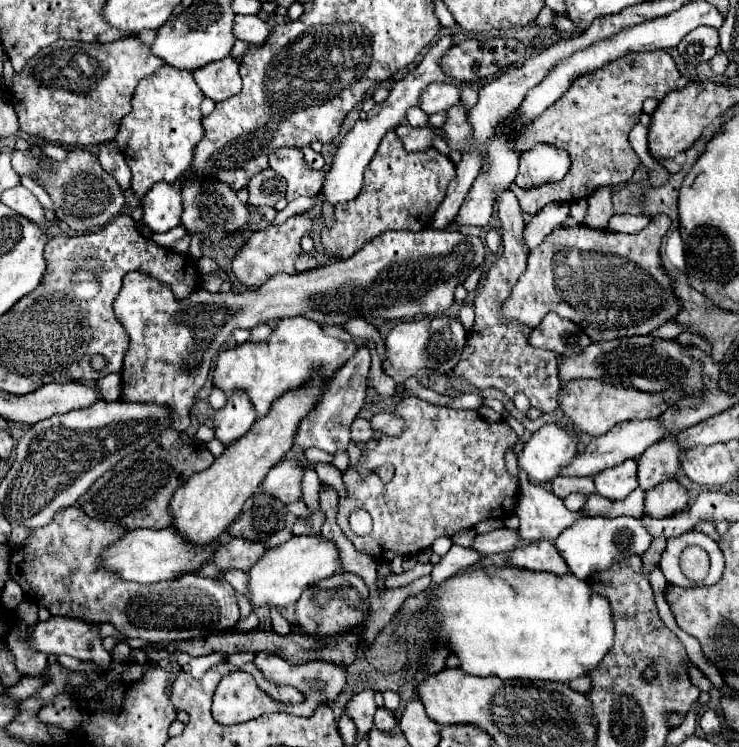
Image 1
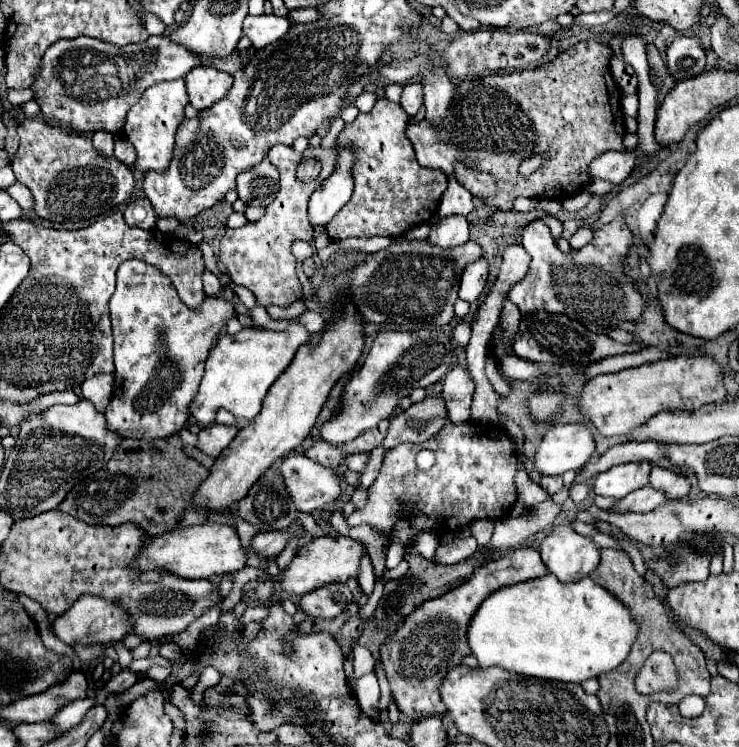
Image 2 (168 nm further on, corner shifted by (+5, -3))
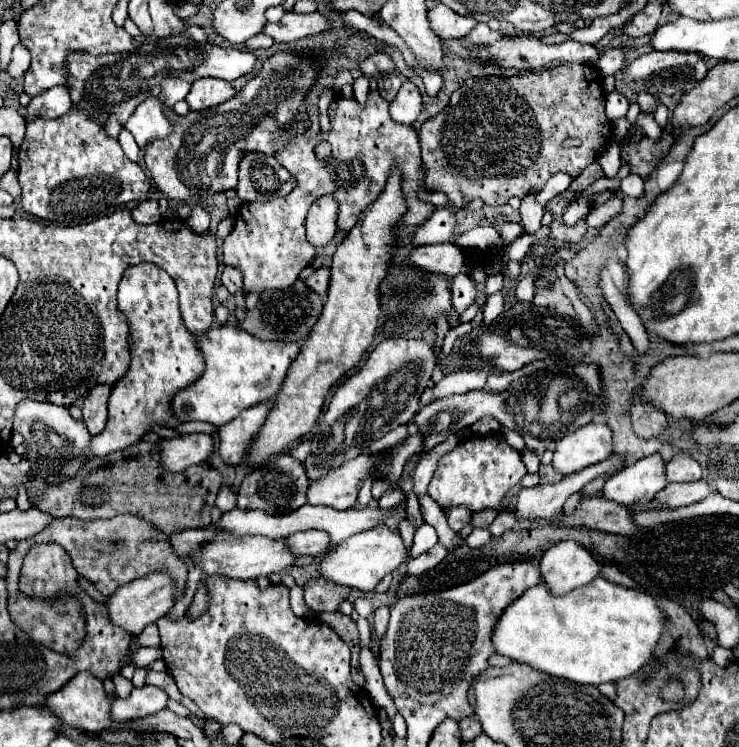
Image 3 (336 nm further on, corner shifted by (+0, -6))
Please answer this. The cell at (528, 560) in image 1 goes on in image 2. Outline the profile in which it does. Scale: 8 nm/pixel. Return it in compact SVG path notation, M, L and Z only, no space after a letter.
M521 547L501 555L497 561L487 561L465 583L445 593L443 597L427 601L421 609L415 609L403 621L403 627L397 629L393 637L381 647L381 661L387 673L387 681L391 685L393 699L401 713L405 713L411 721L435 713L441 715L445 711L445 705L439 697L439 685L447 671L457 667L461 659L469 655L465 631L475 609L483 603L483 599L489 593L513 583L543 577L547 573L549 571L545 563L541 563L539 551L533 547Z

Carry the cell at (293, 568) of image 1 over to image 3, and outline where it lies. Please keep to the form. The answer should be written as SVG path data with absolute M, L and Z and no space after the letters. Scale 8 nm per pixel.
M376 526L372 530L360 532L344 540L338 548L328 550L320 562L320 574L340 586L350 586L358 590L374 590L376 584L390 572L394 572L404 560L410 558L410 550L402 542L396 530L388 526Z

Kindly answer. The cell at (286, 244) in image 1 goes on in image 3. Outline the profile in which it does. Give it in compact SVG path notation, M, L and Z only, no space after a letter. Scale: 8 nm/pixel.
M376 90L368 92L366 106L360 106L354 98L340 96L334 110L336 114L330 118L328 130L328 140L332 144L330 158L318 160L314 156L314 146L322 140L322 134L306 138L304 132L310 128L306 120L286 126L290 138L280 150L276 150L274 158L294 176L294 190L288 196L272 198L270 202L244 202L236 214L234 230L224 238L222 260L224 264L242 270L246 292L262 294L264 290L290 288L298 274L314 260L316 252L306 240L304 220L313 200L322 194L334 196L338 202L338 228L350 232L350 228L358 222L360 212L384 190L390 168L398 166L404 172L404 196L408 198L408 212L400 226L422 224L432 214L432 204L420 202L416 196L422 162L419 138L414 128L392 122L388 102Z

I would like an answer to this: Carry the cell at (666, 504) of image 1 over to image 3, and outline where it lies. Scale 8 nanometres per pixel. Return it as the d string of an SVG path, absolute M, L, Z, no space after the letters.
M678 452L672 460L666 462L668 482L694 482L700 480L700 474L700 464L688 452Z

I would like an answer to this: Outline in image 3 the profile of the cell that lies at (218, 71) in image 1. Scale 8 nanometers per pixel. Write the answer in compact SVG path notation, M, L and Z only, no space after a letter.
M202 78L192 84L186 102L190 110L206 110L230 100L236 94L236 88L230 82L218 78Z

